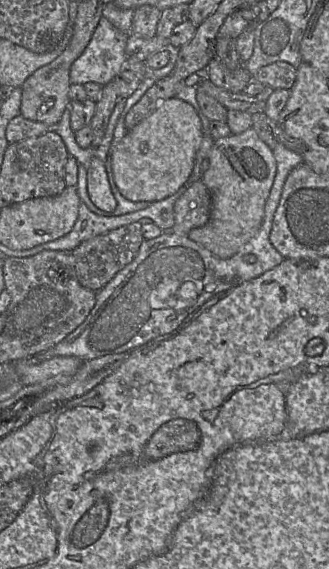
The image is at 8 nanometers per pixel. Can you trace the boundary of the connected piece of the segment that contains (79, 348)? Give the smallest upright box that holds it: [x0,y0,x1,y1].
[33,141,303,362]

